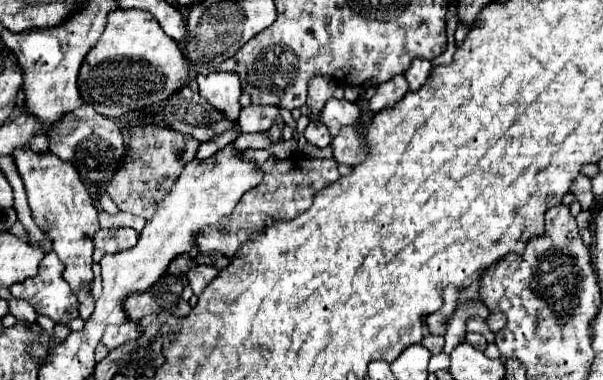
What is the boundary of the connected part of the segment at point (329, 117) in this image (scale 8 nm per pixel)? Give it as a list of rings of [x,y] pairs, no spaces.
[[[335,98],[327,100],[325,108],[323,108],[321,114],[319,114],[319,120],[329,128],[331,136],[339,134],[341,126],[355,124],[357,118],[359,118],[359,108],[357,108],[357,104],[345,100],[345,98],[343,98],[343,100],[335,100]]]

